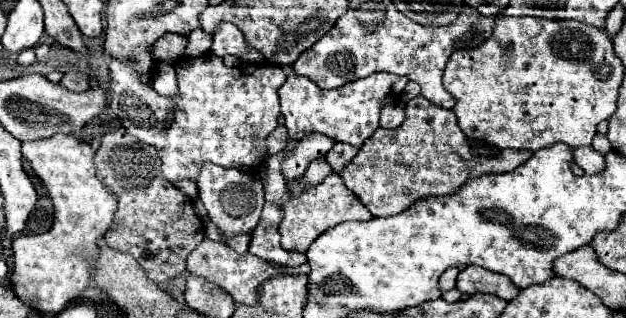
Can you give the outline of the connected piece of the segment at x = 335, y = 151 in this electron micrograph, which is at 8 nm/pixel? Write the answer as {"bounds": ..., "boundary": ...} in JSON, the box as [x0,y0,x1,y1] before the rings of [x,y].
{"bounds":[327,142,357,172],"boundary":[[[337,142],[329,152],[327,152],[327,162],[331,164],[333,172],[341,172],[357,154],[357,148],[351,146],[351,144],[345,144],[345,142]]]}

